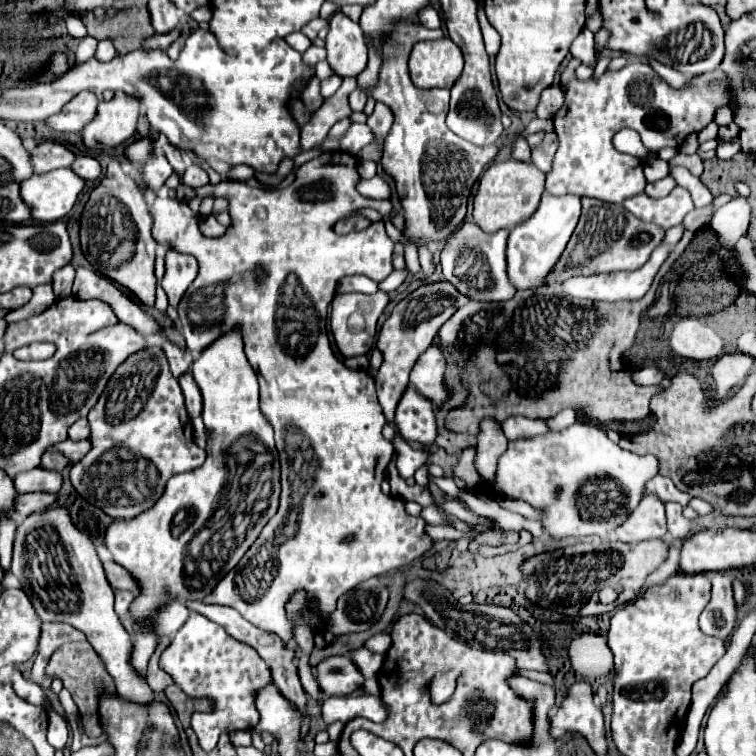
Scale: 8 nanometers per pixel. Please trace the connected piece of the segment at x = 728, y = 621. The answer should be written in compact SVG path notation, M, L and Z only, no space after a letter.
M715 573L711 581L713 581L713 593L709 605L701 613L701 629L707 635L725 641L737 625L733 587L731 587L731 579L723 573Z

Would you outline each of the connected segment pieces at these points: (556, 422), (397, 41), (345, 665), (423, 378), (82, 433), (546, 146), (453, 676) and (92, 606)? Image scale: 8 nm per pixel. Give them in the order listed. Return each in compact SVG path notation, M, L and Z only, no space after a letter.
M573 407L563 409L557 417L547 419L547 425L549 425L553 431L557 431L557 429L565 429L565 427L569 427L569 425L573 425L573 423L577 421L579 411L583 411L583 409L573 409Z
M399 23L395 31L383 41L385 59L379 73L379 85L371 91L371 97L389 105L395 115L391 133L385 139L381 167L395 181L405 213L403 235L409 237L415 247L439 241L439 237L447 237L459 229L467 215L467 199L473 185L499 153L499 147L495 145L475 147L449 131L445 125L449 89L419 89L409 79L407 59L413 43L423 38L435 40L442 37L442 29L425 29L417 25L413 27L411 23Z
M351 657L325 659L323 663L317 665L317 675L319 675L319 687L327 697L351 695L365 683L359 667L355 667Z
M441 343L431 345L419 356L411 371L411 387L415 387L425 399L429 399L435 411L439 411L438 408L451 397L445 385L445 351L447 349L443 349Z
M79 419L77 423L73 423L73 425L69 427L69 439L73 439L73 441L87 439L87 437L89 437L89 433L91 433L91 429L89 429L87 419Z
M547 133L543 143L531 151L533 153L533 165L537 165L543 173L549 173L555 151L557 151L557 137L555 137L555 133Z
M445 671L435 675L435 679L430 683L431 701L433 704L440 705L447 703L445 699L449 699L457 687L457 679L459 673L457 671Z
M51 507L33 513L23 521L15 535L11 571L21 581L23 591L43 621L69 623L87 635L99 659L103 659L107 673L113 677L121 699L139 705L151 705L157 701L147 679L131 667L133 641L113 609L111 585L105 575L101 575L101 561L95 547L91 539L71 523L65 507Z

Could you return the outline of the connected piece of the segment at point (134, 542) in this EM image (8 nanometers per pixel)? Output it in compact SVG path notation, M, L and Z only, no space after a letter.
M231 331L231 333L227 333L225 337L219 337L219 339L217 339L217 341L213 343L213 345L209 345L209 347L207 347L207 349L205 349L205 351L201 353L201 357L199 357L199 359L197 359L197 361L193 363L193 367L191 367L191 373L193 373L193 377L195 377L195 381L197 381L197 385L199 385L199 389L201 389L201 395L203 395L203 423L205 423L205 427L209 429L209 441L207 441L207 447L205 447L205 451L207 451L207 461L205 461L205 465L203 465L203 467L199 467L199 469L195 469L195 471L191 471L191 473L183 473L183 475L175 475L175 477L171 477L171 479L167 481L167 487L165 487L165 493L161 495L161 499L159 499L159 501L157 501L157 503L155 503L155 505L153 505L151 509L147 509L147 511L143 511L141 515L137 515L137 517L133 517L133 519L121 519L121 521L113 521L113 523L111 523L109 527L107 527L107 533L105 533L105 545L107 545L107 549L109 549L111 553L113 553L113 557L115 557L115 561L117 561L119 565L123 565L125 569L129 569L129 571L133 573L133 577L135 577L135 579L137 579L137 581L141 583L141 595L139 595L139 597L137 597L137 599L133 601L133 605L131 605L131 615L133 615L133 619L135 619L135 625L149 625L149 623L143 623L143 621L149 621L149 617L151 617L151 615L155 613L155 611L153 611L153 609L149 609L149 607L161 607L161 605L163 605L165 601L169 601L169 599L185 599L185 601L187 601L187 599L197 599L197 601L201 601L201 599L203 599L205 595L209 595L209 593L211 593L211 591L215 589L215 585L213 585L213 573L201 573L201 571L197 571L197 567L195 567L195 563L193 563L193 559L183 559L183 555L187 555L187 543L191 543L191 539L193 539L193 537L195 537L195 535L197 535L197 533L199 533L199 531L201 531L201 529L205 527L205 523L207 523L207 519L211 519L211 515L213 515L213 507L215 507L215 503L219 501L219 493L221 493L221 489L223 489L223 487L225 487L225 483L227 483L227 477L229 477L229 469L227 469L227 451L229 451L229 447L231 447L231 445L233 445L233 443L235 443L235 441L237 441L239 437L243 437L243 435L249 435L249 433L253 433L253 435L255 435L255 437L257 437L259 441L263 441L263 445L265 445L265 447L269 449L269 452L274 456L273 462L271 464L272 469L273 469L273 463L275 463L275 471L277 471L277 474L280 474L280 460L275 446L275 441L273 441L273 429L271 429L271 425L267 423L267 419L265 419L265 415L261 415L261 409L259 409L259 383L257 383L257 373L253 371L253 367L249 365L249 361L247 361L247 357L245 357L245 353L243 353L243 341L241 341L241 335L239 335L239 333L235 333L235 331Z

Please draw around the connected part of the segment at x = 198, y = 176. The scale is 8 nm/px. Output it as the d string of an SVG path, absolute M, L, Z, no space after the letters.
M191 165L183 175L183 183L189 185L189 187L195 187L195 189L205 187L209 183L209 175L207 175L205 169L201 169L197 165Z

